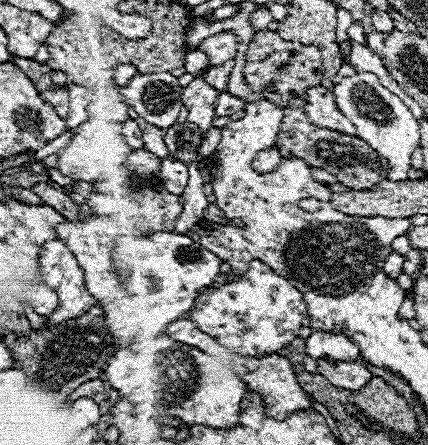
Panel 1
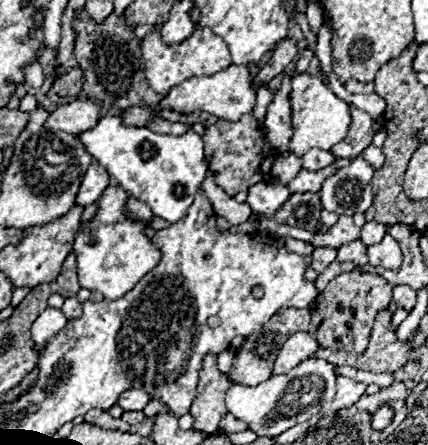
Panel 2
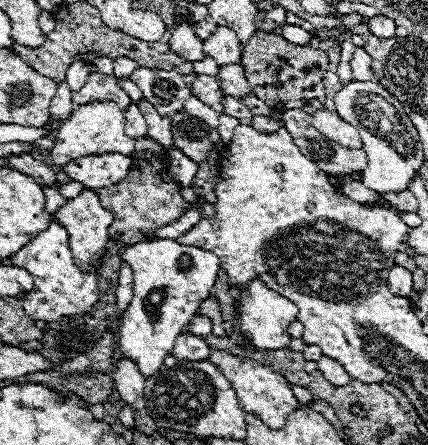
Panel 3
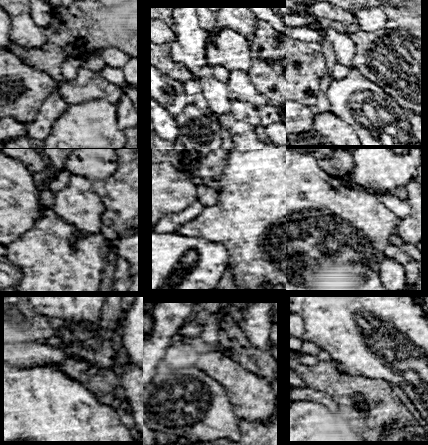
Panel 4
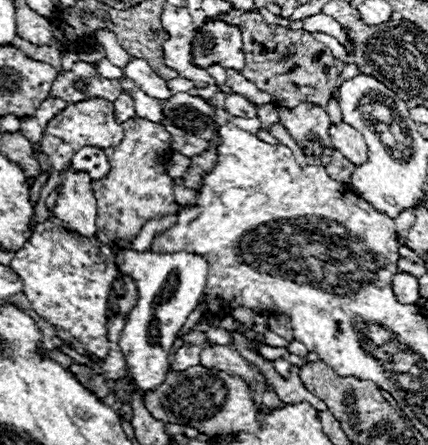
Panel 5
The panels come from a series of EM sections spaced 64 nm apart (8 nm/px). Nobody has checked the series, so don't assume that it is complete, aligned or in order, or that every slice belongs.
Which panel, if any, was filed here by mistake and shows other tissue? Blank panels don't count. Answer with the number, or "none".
none

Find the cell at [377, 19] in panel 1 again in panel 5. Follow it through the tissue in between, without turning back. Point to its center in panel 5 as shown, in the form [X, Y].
[374, 10]

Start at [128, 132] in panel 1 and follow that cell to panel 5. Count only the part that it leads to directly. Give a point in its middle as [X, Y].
[124, 107]

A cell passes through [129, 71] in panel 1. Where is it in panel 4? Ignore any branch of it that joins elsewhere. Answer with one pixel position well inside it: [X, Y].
[114, 58]

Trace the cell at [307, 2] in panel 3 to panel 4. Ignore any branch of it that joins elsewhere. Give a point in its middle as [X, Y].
[416, 88]

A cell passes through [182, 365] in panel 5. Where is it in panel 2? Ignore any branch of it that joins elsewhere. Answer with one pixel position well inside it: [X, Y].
[95, 181]

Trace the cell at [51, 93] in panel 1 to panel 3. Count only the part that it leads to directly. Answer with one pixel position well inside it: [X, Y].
[62, 107]

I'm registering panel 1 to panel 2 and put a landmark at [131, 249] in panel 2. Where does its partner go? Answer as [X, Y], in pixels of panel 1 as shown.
[255, 295]

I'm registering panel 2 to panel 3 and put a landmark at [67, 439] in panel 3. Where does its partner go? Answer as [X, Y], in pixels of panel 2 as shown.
[19, 49]

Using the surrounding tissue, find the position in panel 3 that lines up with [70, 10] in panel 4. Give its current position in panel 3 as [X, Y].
[76, 11]

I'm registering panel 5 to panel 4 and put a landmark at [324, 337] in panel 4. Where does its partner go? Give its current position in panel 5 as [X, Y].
[318, 339]

